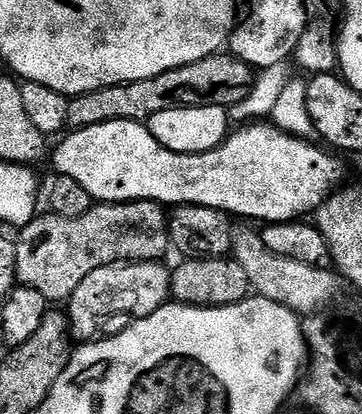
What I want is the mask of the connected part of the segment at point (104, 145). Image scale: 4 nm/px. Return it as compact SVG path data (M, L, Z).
M106 121L106 125L90 125L89 127L73 130L68 134L65 134L63 138L59 140L61 143L58 144L57 147L55 144L54 150L50 155L50 160L52 159L53 165L56 166L53 167L55 174L74 177L74 181L78 181L78 185L82 185L82 189L86 189L86 193L90 193L92 200L101 203L134 203L136 200L141 199L142 201L150 201L151 203L158 203L161 205L209 207L210 209L226 211L233 217L239 217L239 215L241 215L244 219L261 219L261 224L264 225L269 223L291 223L311 216L327 201L328 196L333 194L333 192L345 182L345 180L343 181L344 167L335 159L335 157L337 158L335 154L329 153L323 146L320 146L321 148L315 147L315 145L312 144L312 141L309 141L308 139L298 139L294 135L286 134L285 131L279 131L268 121L257 121L241 126L239 129L233 130L228 138L225 139L224 142L218 144L214 149L203 151L202 153L174 153L158 142L158 140L149 133L145 124L135 123L134 121Z

